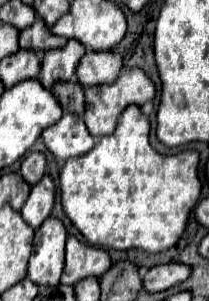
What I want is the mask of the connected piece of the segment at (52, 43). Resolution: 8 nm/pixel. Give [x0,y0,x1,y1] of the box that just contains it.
[19,19,67,53]

